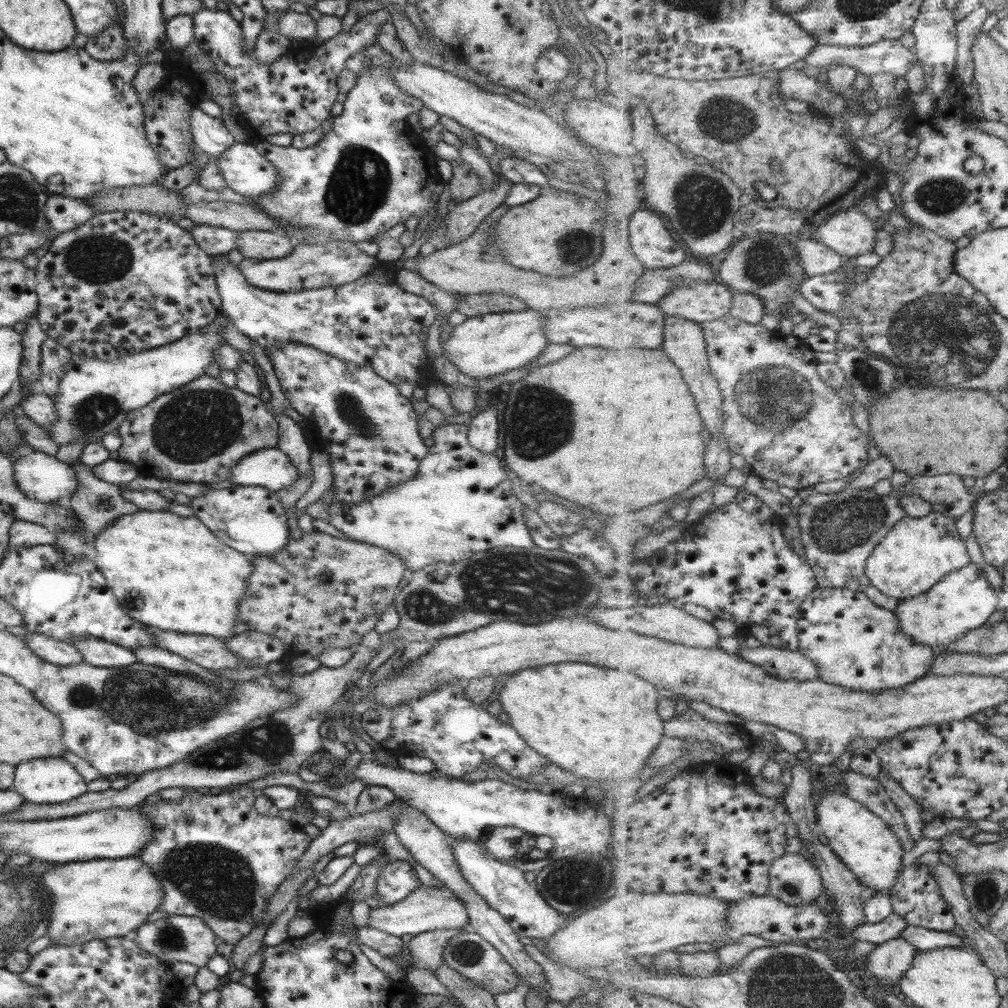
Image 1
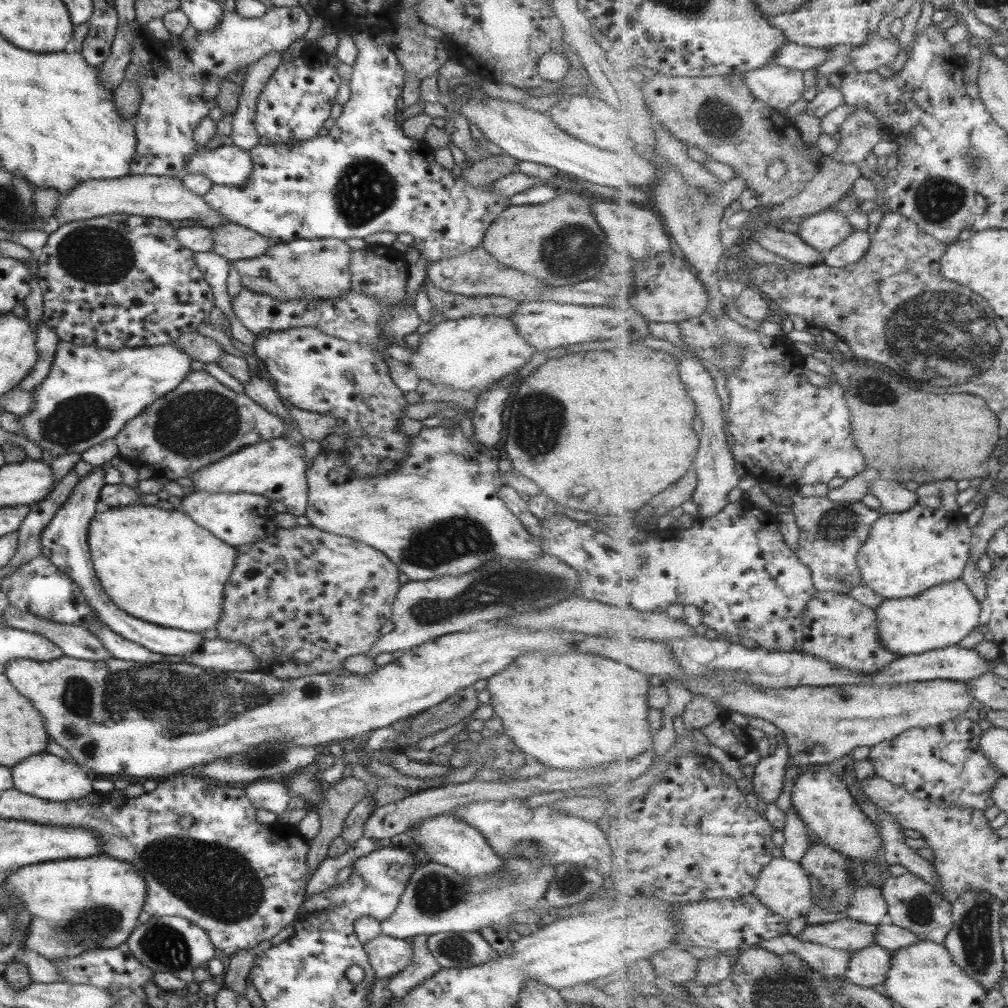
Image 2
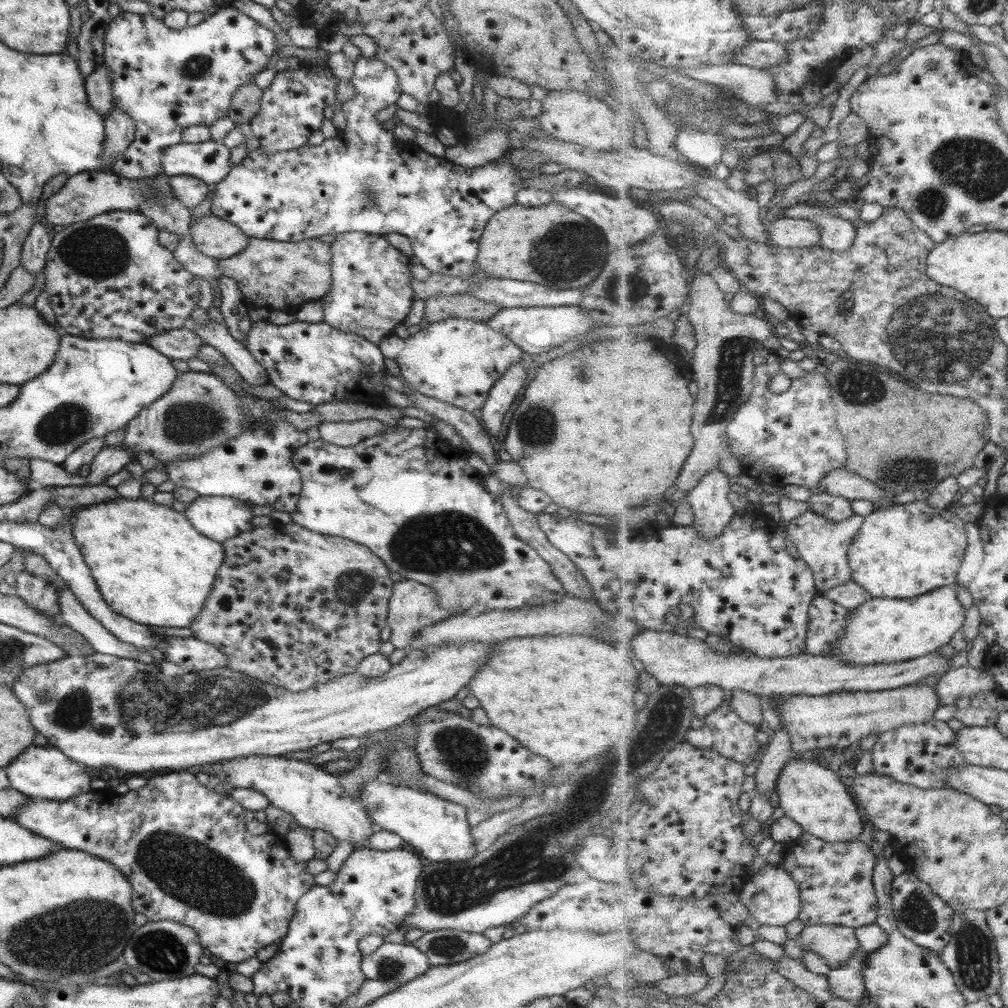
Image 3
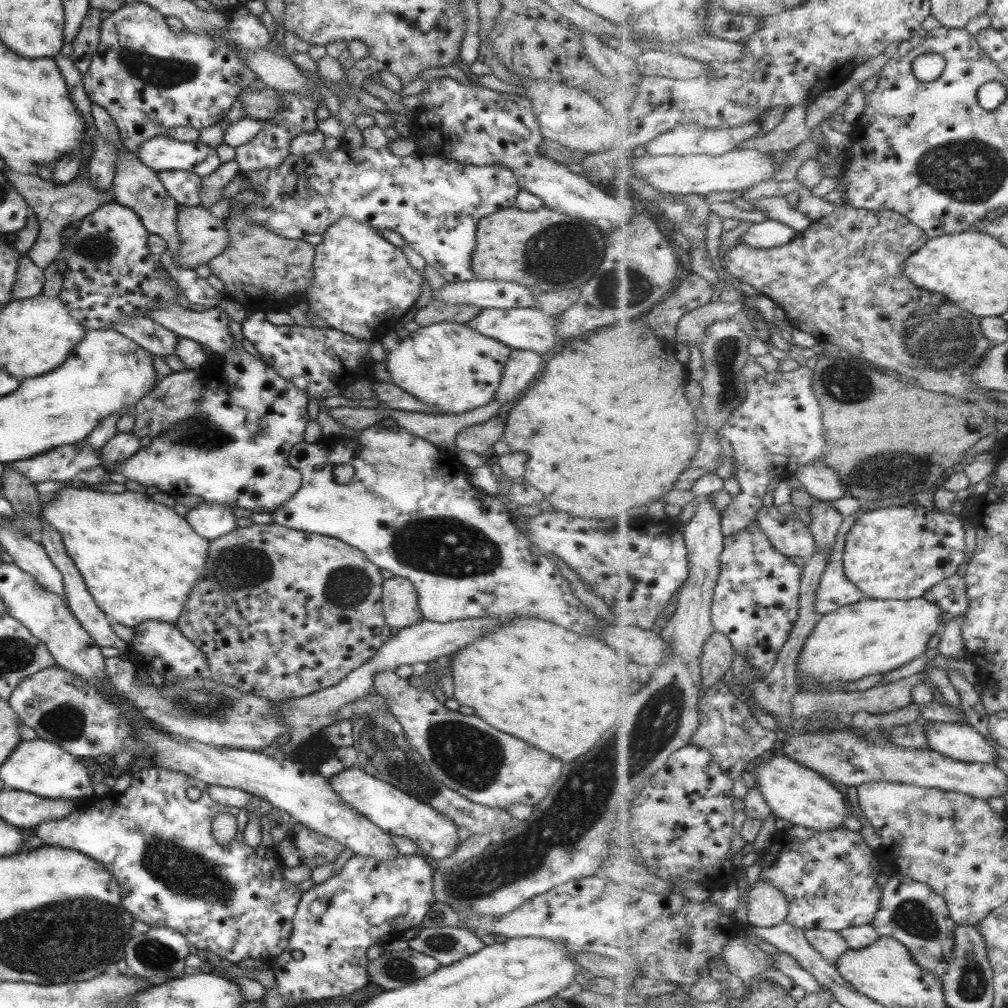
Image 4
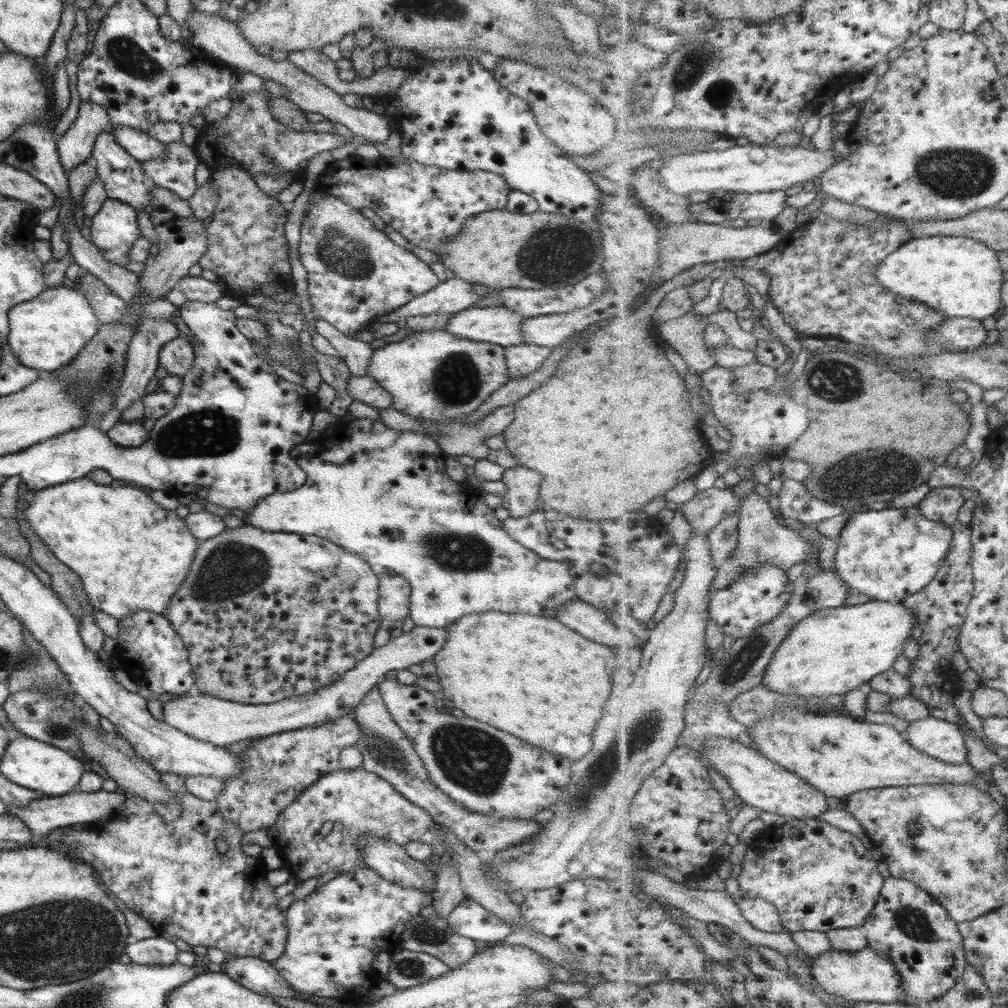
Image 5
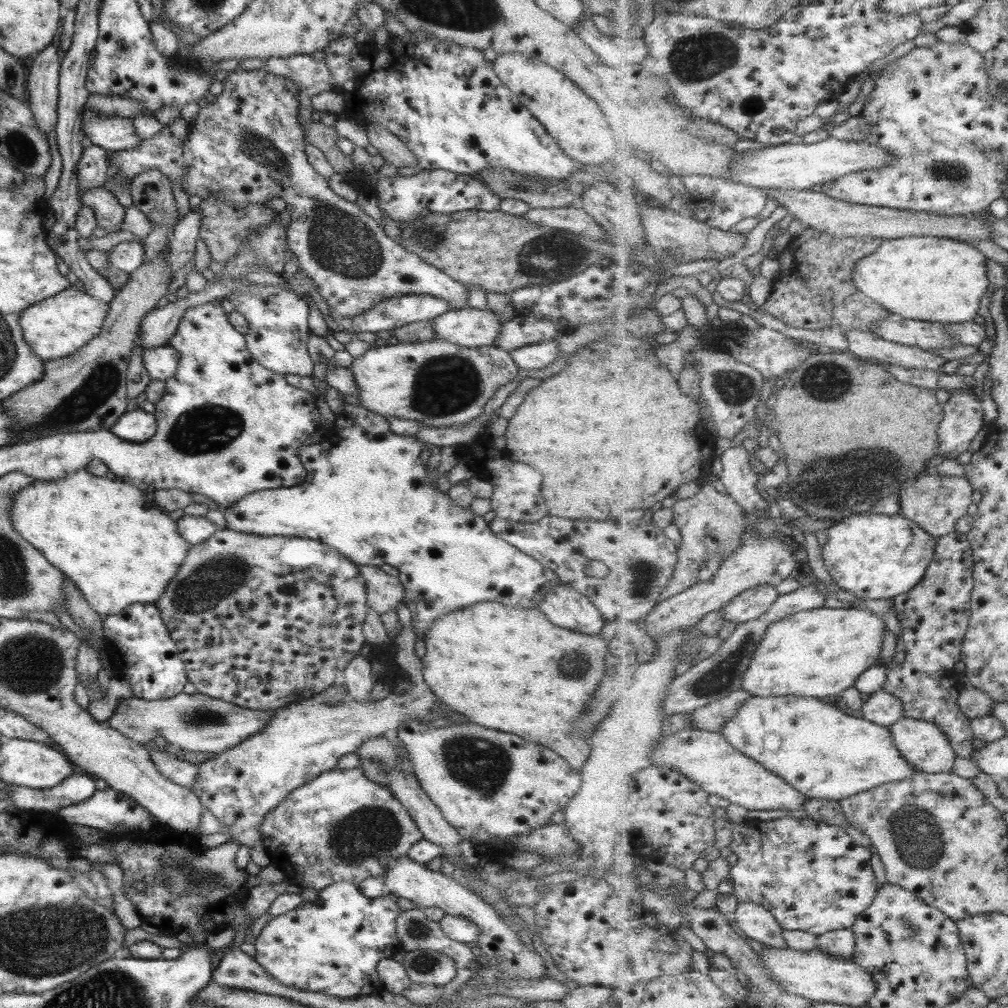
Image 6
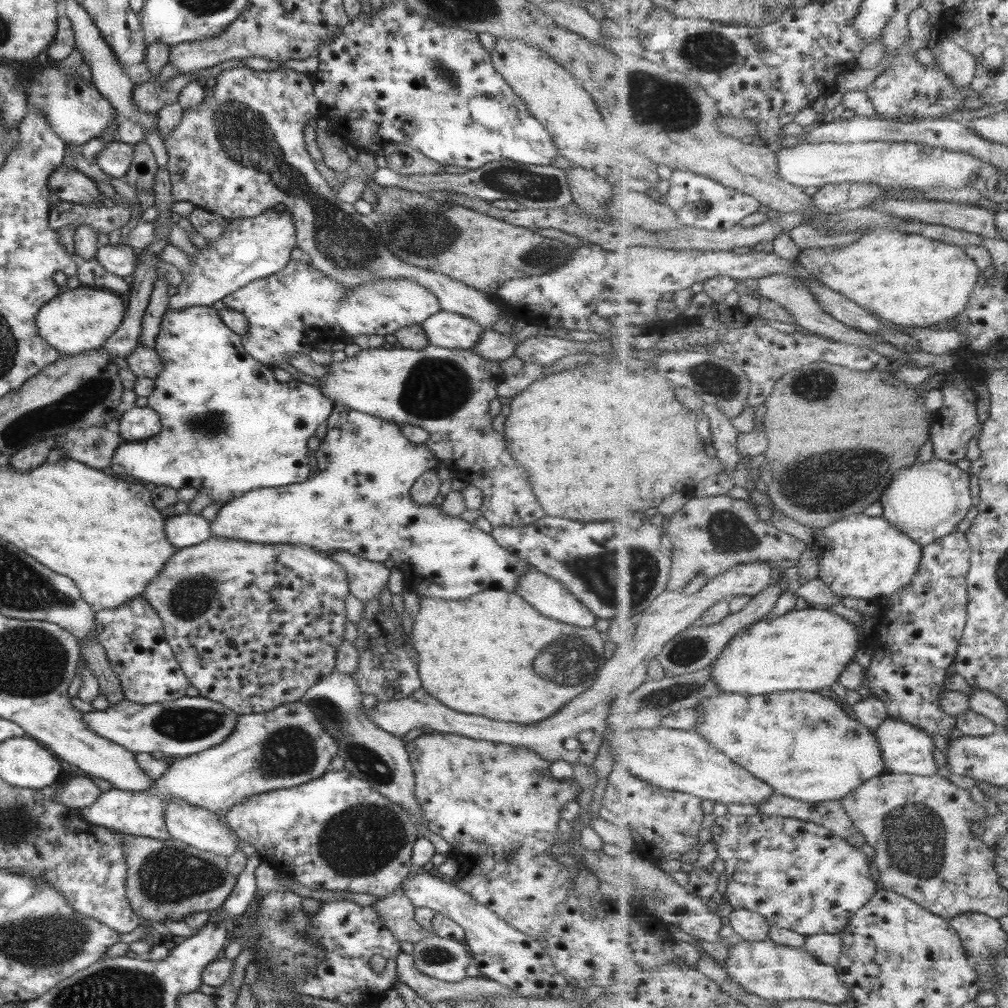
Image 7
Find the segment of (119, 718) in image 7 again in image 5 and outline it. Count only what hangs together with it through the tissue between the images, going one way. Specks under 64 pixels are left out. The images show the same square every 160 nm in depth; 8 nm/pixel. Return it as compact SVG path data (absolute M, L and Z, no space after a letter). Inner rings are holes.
M414 627L410 632L407 632L407 634L404 633L394 640L389 639L387 644L380 648L373 649L368 656L365 656L364 660L361 660L352 670L345 671L333 684L327 684L327 686L317 688L317 690L310 691L305 695L285 698L284 700L279 700L272 704L239 704L196 692L185 694L184 696L169 697L169 700L161 705L161 712L163 713L162 721L167 724L167 726L195 740L202 740L213 746L223 747L229 746L229 744L235 744L235 742L241 742L241 740L259 739L260 737L274 735L278 732L303 728L305 725L319 724L323 721L333 720L340 716L349 715L353 717L355 705L369 692L371 686L377 685L379 680L383 679L383 674L391 670L407 670L411 664L417 665L430 660L430 658L433 658L433 654L445 644L445 638L447 638L445 628L429 629L425 627Z

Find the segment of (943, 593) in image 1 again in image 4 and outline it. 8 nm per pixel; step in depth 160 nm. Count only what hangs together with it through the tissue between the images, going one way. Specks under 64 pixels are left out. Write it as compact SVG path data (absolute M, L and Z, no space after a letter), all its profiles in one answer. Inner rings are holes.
M924 596L911 600L865 598L842 606L824 614L809 636L799 656L798 677L800 681L831 687L835 683L855 683L874 674L897 670L928 651L931 636L939 636L945 626L943 615L940 605Z

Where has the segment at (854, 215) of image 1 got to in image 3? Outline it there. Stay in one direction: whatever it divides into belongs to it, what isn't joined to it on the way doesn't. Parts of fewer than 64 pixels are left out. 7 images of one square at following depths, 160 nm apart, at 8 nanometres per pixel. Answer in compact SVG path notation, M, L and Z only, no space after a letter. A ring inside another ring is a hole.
M783 218L769 224L768 240L775 246L805 248L821 245L821 231L817 223L803 218Z

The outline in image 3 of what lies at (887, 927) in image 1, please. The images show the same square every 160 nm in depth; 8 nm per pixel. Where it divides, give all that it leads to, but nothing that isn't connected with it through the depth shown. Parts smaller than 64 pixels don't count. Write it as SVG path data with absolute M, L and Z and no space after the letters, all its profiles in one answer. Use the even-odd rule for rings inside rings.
M841 924L806 925L799 938L787 939L784 946L787 956L804 958L803 950L816 952L833 969L847 966L861 948L856 928Z

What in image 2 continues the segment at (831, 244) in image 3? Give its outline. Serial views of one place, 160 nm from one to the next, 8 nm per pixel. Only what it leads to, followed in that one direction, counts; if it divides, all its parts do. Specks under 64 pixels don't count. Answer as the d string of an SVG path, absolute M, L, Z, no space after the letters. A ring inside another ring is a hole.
M853 229L853 232L841 244L831 250L823 251L825 262L835 268L859 262L871 246L870 237L867 231Z

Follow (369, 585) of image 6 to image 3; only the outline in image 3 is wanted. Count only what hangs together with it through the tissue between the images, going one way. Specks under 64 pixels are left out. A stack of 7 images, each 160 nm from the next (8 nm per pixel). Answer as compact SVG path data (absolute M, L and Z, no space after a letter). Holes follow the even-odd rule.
M403 579L393 582L392 591L387 601L386 624L390 629L388 642L393 644L395 649L405 650L409 644L415 641L415 634L425 628L433 626L445 618L455 615L448 614L446 610L441 610L436 604L436 594L432 588L423 586L414 580Z

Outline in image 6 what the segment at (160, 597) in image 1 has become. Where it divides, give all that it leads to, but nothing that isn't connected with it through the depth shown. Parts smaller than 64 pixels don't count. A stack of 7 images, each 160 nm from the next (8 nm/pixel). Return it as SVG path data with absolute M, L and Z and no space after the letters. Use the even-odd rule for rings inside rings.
M83 467L70 475L59 477L55 480L44 481L34 480L25 488L14 492L8 508L8 519L12 529L25 541L28 542L53 568L62 572L73 584L76 590L84 596L85 602L98 614L114 615L121 612L130 604L154 604L161 596L163 589L170 578L177 572L178 564L185 558L187 549L190 547L176 531L176 521L171 520L167 514L163 514L160 508L155 506L155 501L151 494L146 493L142 486L129 485L122 481L114 481L105 476L93 476L93 473L87 472Z

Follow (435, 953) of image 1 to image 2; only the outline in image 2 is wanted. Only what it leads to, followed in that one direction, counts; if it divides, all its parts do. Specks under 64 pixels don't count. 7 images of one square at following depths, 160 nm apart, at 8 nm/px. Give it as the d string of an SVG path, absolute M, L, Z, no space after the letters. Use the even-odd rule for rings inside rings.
M423 935L412 936L410 942L413 949L412 961L395 976L387 979L385 988L394 997L402 997L422 980L428 979L429 976L434 975L434 972L441 969L425 946L425 939L427 937Z

